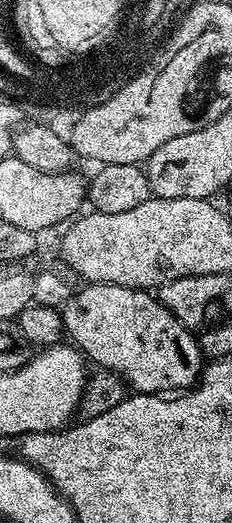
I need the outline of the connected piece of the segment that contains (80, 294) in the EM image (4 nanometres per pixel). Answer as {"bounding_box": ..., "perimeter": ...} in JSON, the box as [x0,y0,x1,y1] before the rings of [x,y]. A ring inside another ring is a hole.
{"bounding_box":[62,283,206,395],"perimeter":[[[89,283],[81,288],[62,308],[64,333],[91,362],[92,359],[96,362],[97,368],[112,371],[120,376],[133,392],[145,395],[167,392],[167,387],[169,392],[179,393],[199,380],[206,363],[199,338],[189,328],[182,326],[151,290],[109,283]]]}

